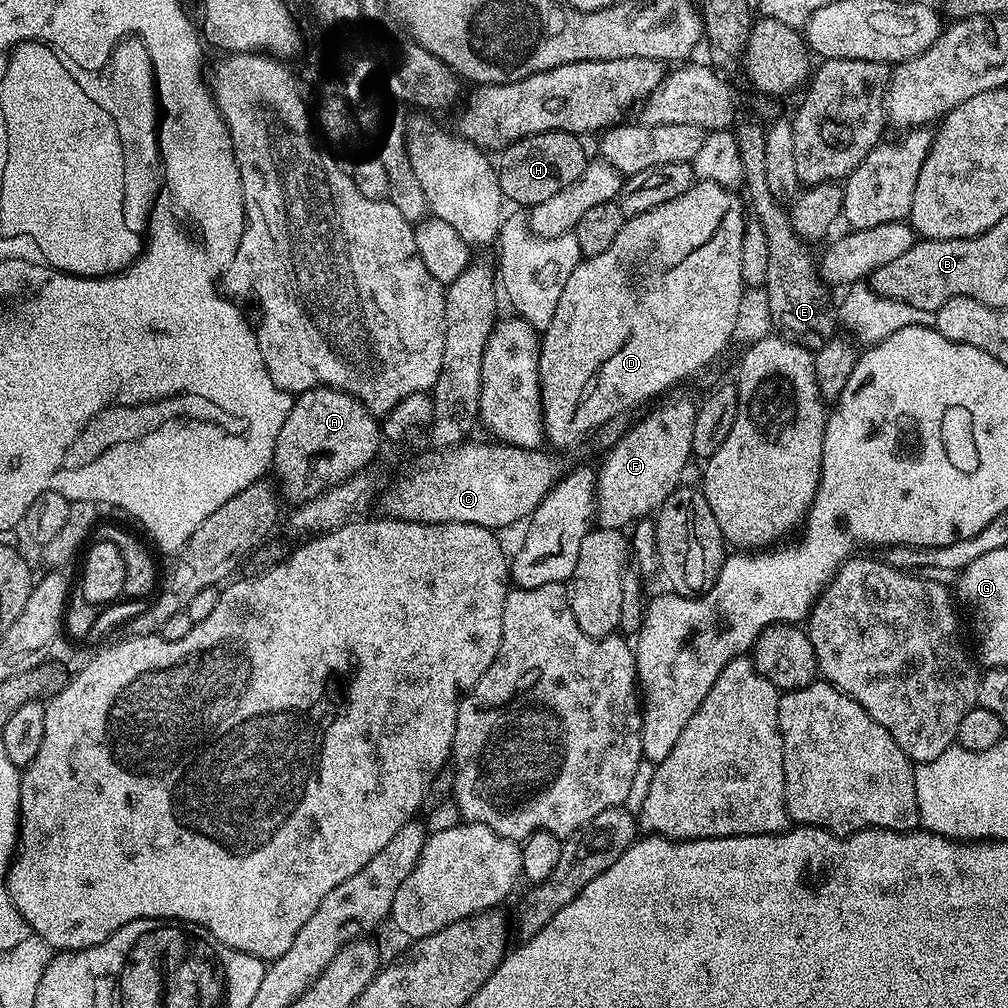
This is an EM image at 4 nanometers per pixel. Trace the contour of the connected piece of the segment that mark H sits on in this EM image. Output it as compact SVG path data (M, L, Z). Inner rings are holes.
M564 131L540 132L538 135L524 136L516 143L501 151L498 158L497 172L499 174L499 186L505 199L509 203L516 203L522 208L531 208L540 202L546 202L569 184L574 183L581 177L588 163L586 152L575 133Z

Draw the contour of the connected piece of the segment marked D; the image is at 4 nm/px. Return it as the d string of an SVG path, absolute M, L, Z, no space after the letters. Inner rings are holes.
M700 180L693 183L690 190L686 190L686 194L682 194L678 198L674 198L670 202L662 202L662 206L654 206L654 210L646 210L646 214L638 214L637 216L627 217L622 226L622 230L618 230L618 238L614 238L614 242L610 242L607 250L602 250L602 254L594 254L587 258L581 259L578 267L574 270L574 274L570 274L570 279L566 282L566 287L562 289L562 298L558 298L558 310L554 310L554 318L550 318L550 326L543 329L540 337L540 405L542 406L542 414L544 415L544 439L550 445L556 448L572 448L579 440L584 440L593 435L603 424L613 423L623 412L628 412L631 408L636 408L639 404L644 404L647 400L664 392L667 388L675 386L679 380L684 380L687 376L692 376L695 372L700 372L728 343L732 340L732 335L736 332L736 323L740 320L740 307L744 304L744 292L746 293L746 285L742 278L742 234L746 223L746 208L742 203L741 197L735 191L729 190L715 184L709 180Z

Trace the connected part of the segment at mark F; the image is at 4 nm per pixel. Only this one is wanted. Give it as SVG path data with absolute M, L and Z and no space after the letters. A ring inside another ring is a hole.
M676 396L665 404L660 404L645 420L640 420L632 429L621 435L620 441L607 449L605 458L598 464L596 473L596 514L595 519L601 528L627 529L636 521L651 517L670 498L674 489L681 487L679 474L682 466L693 459L692 439L694 438L694 418L697 401L688 396Z

